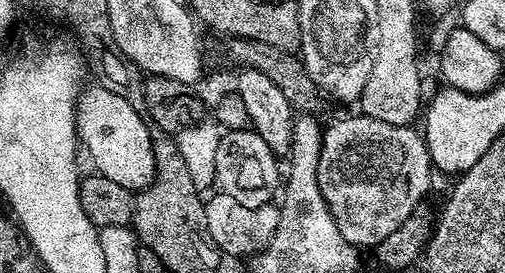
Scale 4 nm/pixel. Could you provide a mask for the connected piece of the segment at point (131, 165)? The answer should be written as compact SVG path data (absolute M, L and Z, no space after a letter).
M94 83L91 87L83 88L76 106L78 111L78 140L81 148L90 152L94 165L99 174L112 183L120 183L120 187L131 191L141 191L150 186L154 178L154 141L150 137L151 126L141 112L134 110L134 105L125 97L125 92L102 83Z

